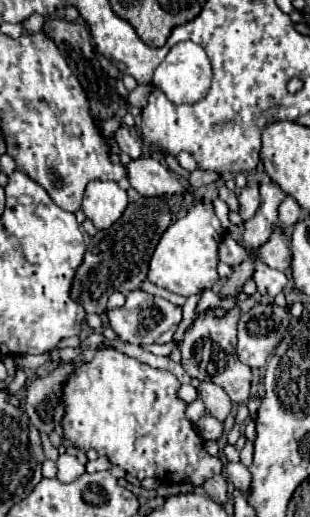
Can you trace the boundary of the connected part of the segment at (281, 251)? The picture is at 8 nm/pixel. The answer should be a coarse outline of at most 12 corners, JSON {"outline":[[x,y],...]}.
{"outline":[[274,233],[260,255],[268,267],[286,271],[292,261],[288,237]]}

